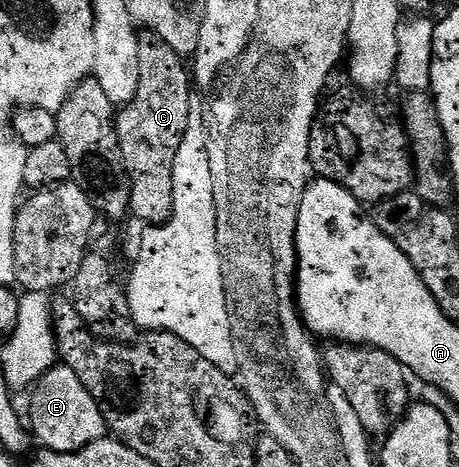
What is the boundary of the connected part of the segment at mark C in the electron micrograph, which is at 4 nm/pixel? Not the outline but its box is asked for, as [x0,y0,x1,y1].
[116,33,194,225]

